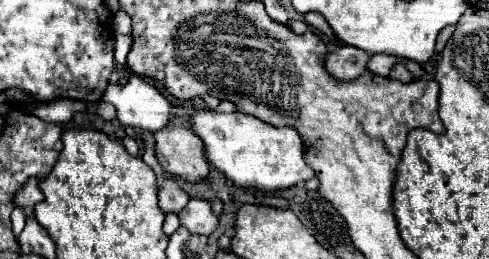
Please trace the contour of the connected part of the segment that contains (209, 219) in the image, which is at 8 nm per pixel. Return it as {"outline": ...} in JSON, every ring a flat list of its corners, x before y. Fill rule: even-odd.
{"outline":[[192,198,186,204,186,208,178,212,178,218,180,218,180,224,188,228,190,234,210,236,218,226,218,218,212,214,210,204,200,198]]}

